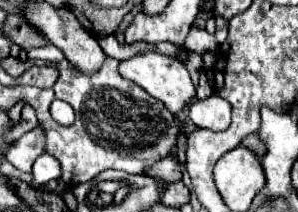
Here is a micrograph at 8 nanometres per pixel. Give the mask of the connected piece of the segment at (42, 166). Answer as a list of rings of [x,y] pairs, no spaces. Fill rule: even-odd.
[[[45,153],[45,155],[37,157],[31,175],[33,175],[33,181],[31,181],[33,189],[37,189],[39,185],[45,185],[45,183],[49,183],[53,179],[59,179],[59,175],[61,175],[59,161],[55,161],[51,155]]]

